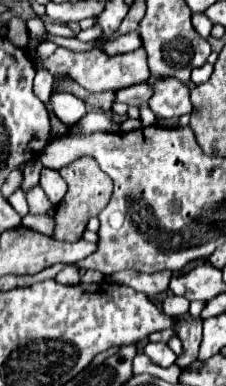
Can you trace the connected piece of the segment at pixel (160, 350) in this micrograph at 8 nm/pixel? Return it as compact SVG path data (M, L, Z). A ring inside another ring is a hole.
M149 342L145 348L143 348L143 352L155 362L155 364L159 364L159 366L163 366L163 368L167 368L167 366L171 366L175 360L177 360L177 356L175 356L175 352L167 346L167 344L163 344L163 342Z

